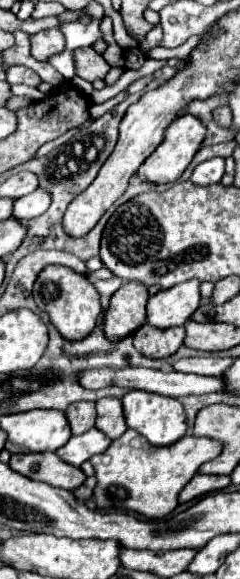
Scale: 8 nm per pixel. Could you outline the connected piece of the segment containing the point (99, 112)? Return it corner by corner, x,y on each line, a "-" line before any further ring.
122,91
118,95
116,95
115,97
111,98
110,100
108,100
102,104
91,105
90,118
95,119
95,120
100,118
106,112
111,110
114,106
121,103
127,96
128,96
128,94
126,93
126,91

